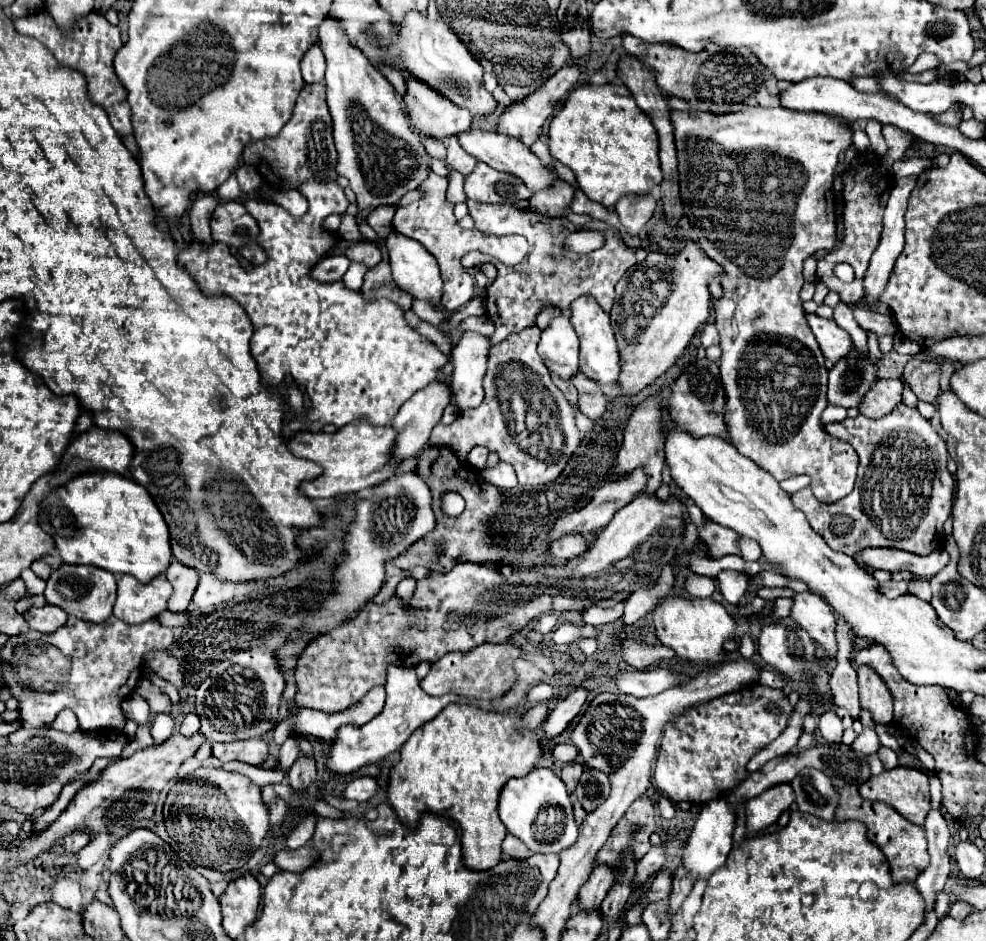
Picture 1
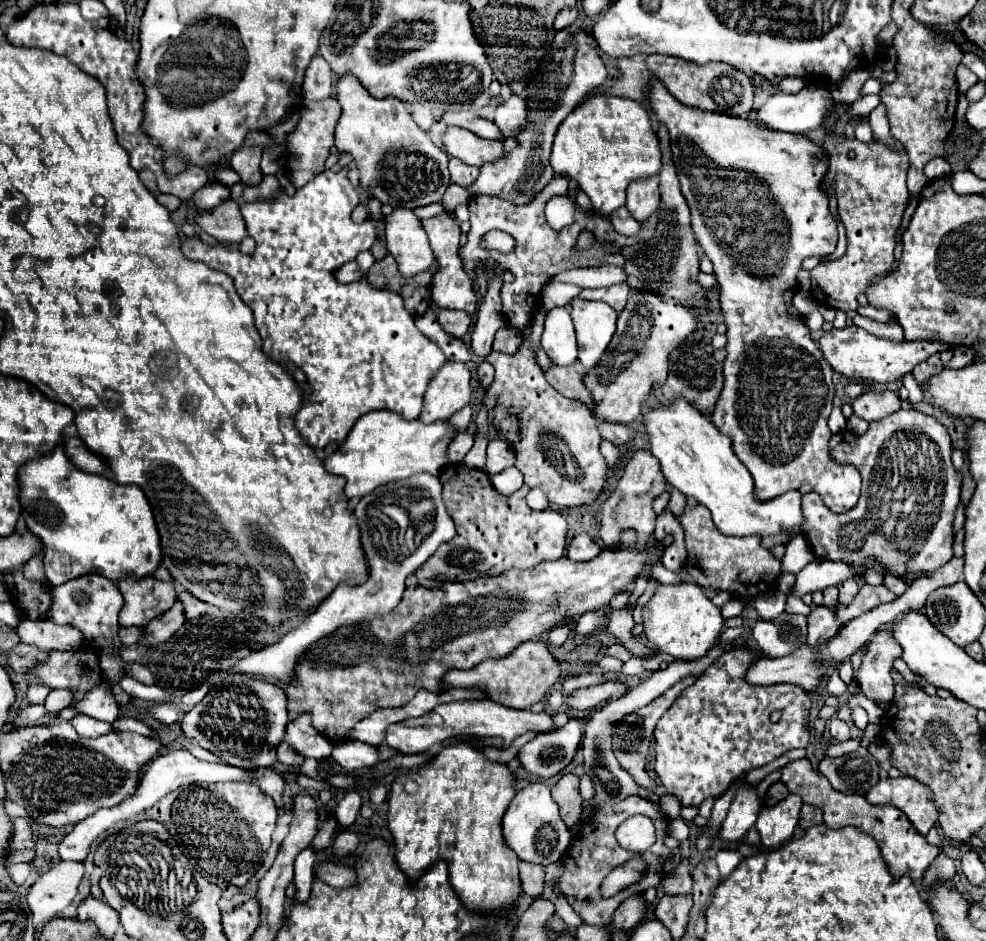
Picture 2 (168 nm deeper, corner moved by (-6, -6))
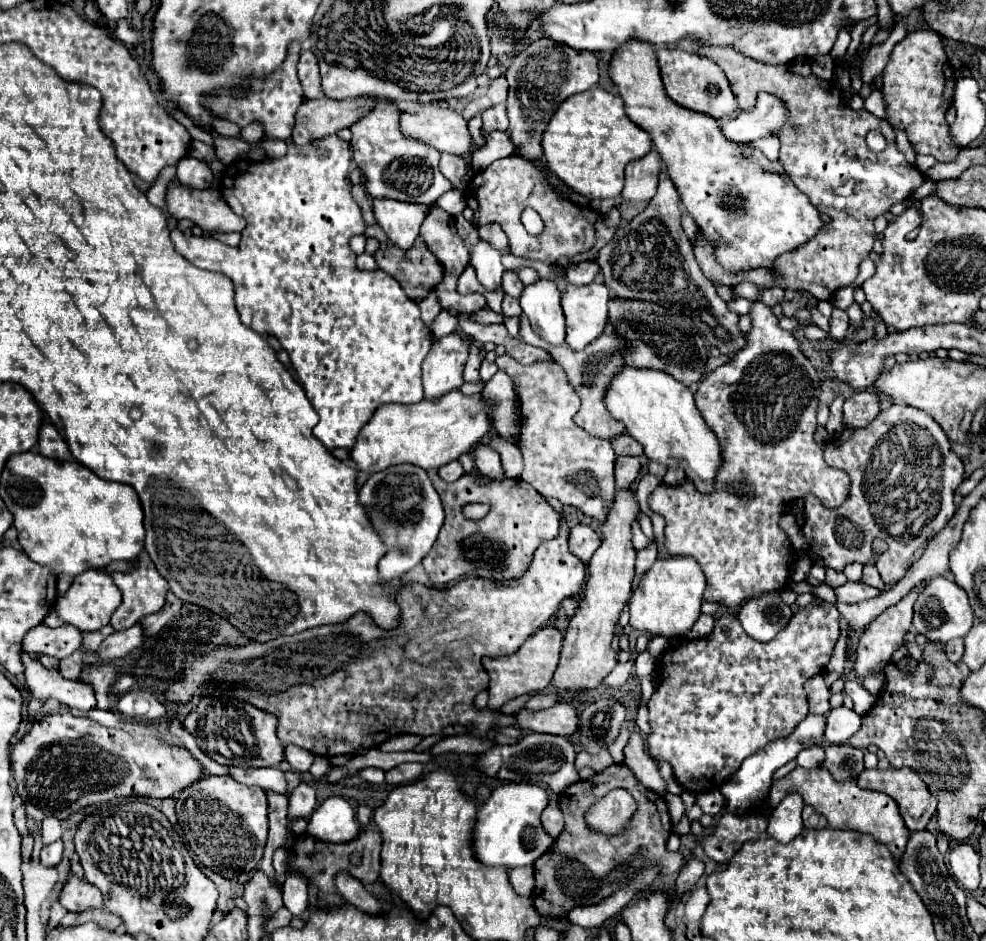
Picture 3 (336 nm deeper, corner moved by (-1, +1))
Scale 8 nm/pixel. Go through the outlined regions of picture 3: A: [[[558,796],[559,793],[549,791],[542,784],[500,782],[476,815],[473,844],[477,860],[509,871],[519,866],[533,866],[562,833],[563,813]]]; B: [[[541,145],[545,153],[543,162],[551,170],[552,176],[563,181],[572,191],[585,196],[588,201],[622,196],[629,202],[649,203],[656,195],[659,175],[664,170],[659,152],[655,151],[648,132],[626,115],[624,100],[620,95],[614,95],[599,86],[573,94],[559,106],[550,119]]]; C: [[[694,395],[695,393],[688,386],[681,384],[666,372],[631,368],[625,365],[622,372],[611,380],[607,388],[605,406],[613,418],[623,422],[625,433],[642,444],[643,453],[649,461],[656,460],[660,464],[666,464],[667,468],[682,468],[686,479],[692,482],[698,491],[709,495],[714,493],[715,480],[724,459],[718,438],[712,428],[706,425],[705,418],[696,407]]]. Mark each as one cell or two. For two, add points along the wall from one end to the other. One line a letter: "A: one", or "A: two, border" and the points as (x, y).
A: two, border (549, 791), (548, 802), (540, 814), (540, 821), (542, 827), (554, 838)
B: two, border (653, 147), (648, 153), (630, 161), (625, 166), (621, 195)
C: one

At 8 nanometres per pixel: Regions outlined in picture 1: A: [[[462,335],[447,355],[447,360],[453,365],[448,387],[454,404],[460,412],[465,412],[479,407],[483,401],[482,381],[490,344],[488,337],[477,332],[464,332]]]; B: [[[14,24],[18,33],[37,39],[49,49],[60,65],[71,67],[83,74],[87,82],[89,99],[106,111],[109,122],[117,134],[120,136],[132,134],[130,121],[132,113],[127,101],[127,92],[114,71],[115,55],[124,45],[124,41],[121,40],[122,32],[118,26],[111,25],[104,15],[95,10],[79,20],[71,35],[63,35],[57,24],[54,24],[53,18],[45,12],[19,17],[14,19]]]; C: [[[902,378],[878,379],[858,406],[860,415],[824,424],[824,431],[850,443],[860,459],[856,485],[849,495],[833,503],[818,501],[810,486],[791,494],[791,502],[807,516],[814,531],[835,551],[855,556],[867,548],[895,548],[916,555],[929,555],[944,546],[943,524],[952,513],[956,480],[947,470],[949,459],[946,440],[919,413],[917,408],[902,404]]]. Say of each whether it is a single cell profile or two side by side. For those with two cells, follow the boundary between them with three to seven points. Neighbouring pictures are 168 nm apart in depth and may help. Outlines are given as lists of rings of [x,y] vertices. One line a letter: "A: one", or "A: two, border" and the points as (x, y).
A: one
B: one
C: two, border (901, 404), (899, 403), (887, 414), (879, 418), (869, 418), (862, 414), (860, 415)

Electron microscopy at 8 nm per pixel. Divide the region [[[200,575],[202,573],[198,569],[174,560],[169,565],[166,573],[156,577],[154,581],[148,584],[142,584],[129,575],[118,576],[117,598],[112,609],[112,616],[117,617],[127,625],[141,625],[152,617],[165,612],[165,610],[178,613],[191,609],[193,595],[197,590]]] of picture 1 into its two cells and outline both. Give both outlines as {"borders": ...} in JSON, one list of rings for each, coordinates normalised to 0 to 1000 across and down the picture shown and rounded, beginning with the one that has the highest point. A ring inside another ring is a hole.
{"borders":[[[[181,595],[174,596],[166,611],[175,623],[175,633],[171,635],[169,648],[181,651],[194,647],[196,632],[203,616],[203,607]]],[[[166,610],[150,621],[144,621],[131,611],[119,614],[119,635],[114,655],[129,664],[143,664],[169,648],[176,626]]]]}

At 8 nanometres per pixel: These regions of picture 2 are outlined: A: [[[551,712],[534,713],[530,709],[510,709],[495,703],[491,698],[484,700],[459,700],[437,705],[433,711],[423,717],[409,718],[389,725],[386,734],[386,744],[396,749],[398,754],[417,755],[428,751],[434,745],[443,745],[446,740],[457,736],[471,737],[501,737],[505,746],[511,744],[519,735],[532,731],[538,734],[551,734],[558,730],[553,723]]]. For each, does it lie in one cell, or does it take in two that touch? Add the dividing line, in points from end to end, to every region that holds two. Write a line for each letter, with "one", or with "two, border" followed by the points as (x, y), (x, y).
A: one

